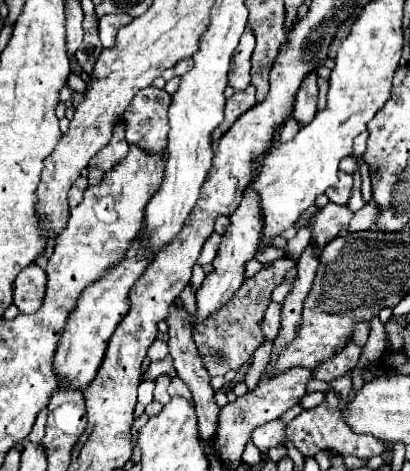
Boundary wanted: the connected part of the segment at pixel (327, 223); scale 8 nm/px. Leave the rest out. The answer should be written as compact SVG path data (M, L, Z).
M328 202L326 206L316 208L314 204L302 214L302 220L294 226L312 228L312 242L318 250L322 250L330 240L344 232L346 224L350 222L350 216L352 212L346 206L336 206L334 202Z

